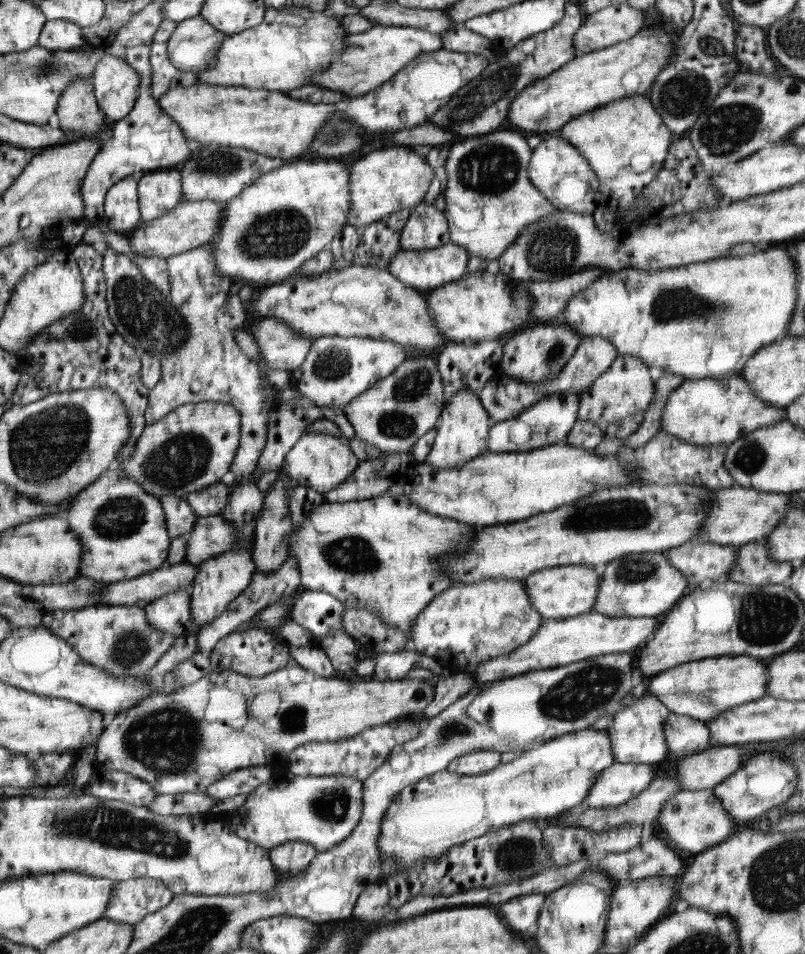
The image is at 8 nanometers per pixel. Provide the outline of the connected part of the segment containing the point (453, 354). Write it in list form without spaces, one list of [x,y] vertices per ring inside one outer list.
[[[498,340],[482,342],[446,342],[443,351],[437,357],[438,369],[444,384],[444,400],[450,400],[459,390],[465,388],[479,394],[483,386],[498,374],[503,356],[503,346]]]

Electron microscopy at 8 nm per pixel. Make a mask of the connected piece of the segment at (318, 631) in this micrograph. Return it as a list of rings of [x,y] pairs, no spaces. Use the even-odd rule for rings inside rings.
[[[298,591],[291,620],[321,640],[333,630],[345,630],[343,614],[347,604],[322,591]]]

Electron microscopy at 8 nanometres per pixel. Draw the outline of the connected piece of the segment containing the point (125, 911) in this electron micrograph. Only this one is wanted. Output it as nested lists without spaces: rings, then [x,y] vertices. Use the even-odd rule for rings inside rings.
[[[128,879],[116,881],[113,898],[102,920],[138,924],[148,914],[169,904],[174,893],[158,879]]]

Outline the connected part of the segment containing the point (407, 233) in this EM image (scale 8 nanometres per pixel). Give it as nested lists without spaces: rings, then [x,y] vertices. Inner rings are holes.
[[[418,203],[401,230],[400,246],[404,250],[442,247],[451,242],[450,222],[446,213],[434,204]]]

